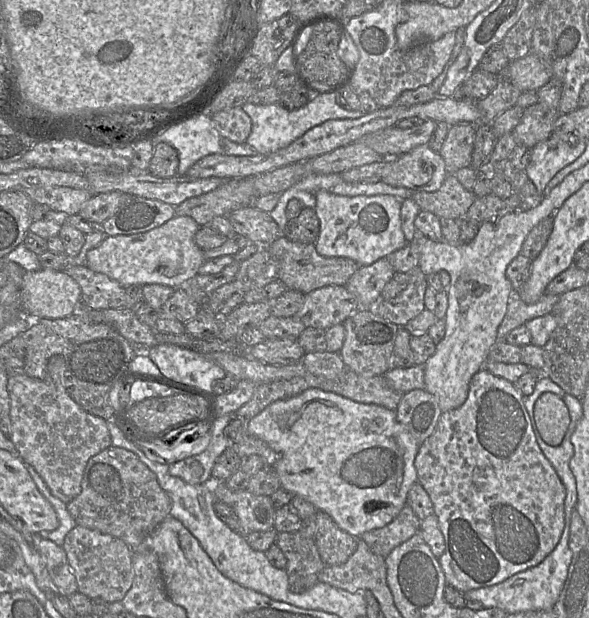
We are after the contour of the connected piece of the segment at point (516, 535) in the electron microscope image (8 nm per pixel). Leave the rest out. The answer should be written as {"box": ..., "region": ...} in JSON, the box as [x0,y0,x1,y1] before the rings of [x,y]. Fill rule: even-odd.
{"box":[415,367,566,593],"region":[[[486,367],[479,370],[471,379],[468,396],[462,406],[443,412],[434,432],[420,445],[415,467],[418,482],[430,496],[434,514],[438,518],[439,529],[445,540],[445,551],[439,558],[446,583],[462,593],[468,590],[488,587],[505,581],[518,572],[541,563],[557,546],[565,526],[564,503],[566,489],[549,460],[543,454],[537,439],[533,422],[525,406],[525,396],[515,383],[492,374]]]}

